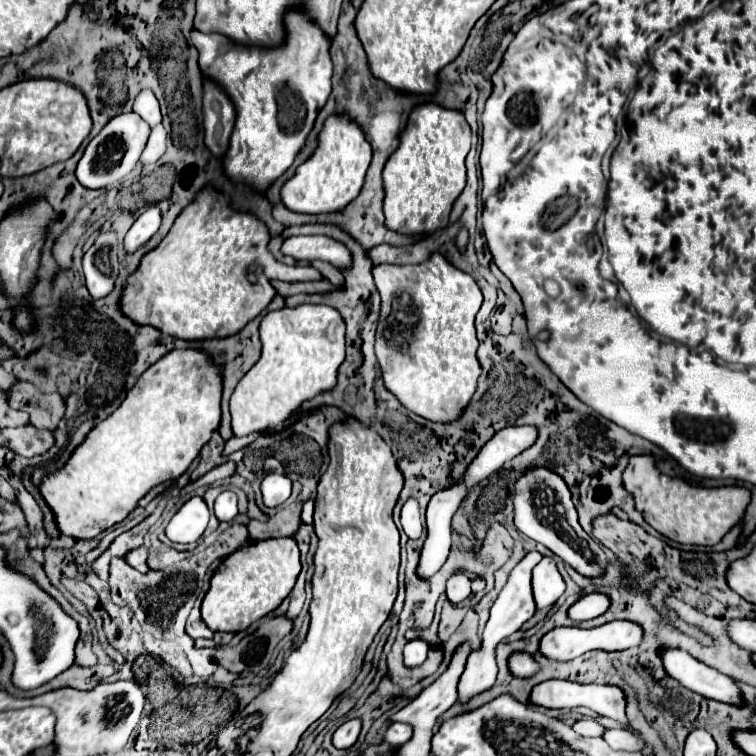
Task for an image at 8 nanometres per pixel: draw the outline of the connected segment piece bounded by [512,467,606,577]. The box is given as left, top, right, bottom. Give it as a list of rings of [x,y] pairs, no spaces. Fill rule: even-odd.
[[[530,467],[522,477],[518,477],[512,495],[514,505],[514,525],[530,539],[546,545],[564,563],[572,565],[578,573],[586,577],[596,577],[604,571],[606,555],[602,547],[578,525],[578,513],[572,503],[572,493],[560,475],[546,467]]]

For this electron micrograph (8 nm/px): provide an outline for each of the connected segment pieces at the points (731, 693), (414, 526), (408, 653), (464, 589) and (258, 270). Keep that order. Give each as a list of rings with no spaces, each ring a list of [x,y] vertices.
[[[662,649],[662,659],[666,673],[690,691],[736,707],[746,703],[740,687],[732,677],[726,677],[724,673],[700,663],[692,655],[686,655],[680,649]]]
[[[408,499],[402,507],[402,515],[400,515],[400,523],[404,533],[410,539],[418,539],[424,531],[424,525],[420,521],[420,513],[418,513],[418,501],[416,499]]]
[[[414,639],[404,647],[404,663],[408,667],[416,667],[420,663],[424,663],[424,659],[428,657],[428,643],[422,639]]]
[[[454,573],[446,583],[446,595],[452,603],[460,603],[470,597],[470,579],[466,573]]]
[[[206,185],[196,193],[194,201],[176,217],[170,233],[162,243],[146,253],[134,275],[128,277],[128,287],[122,295],[122,311],[140,325],[154,325],[162,333],[178,339],[194,341],[208,337],[228,337],[246,327],[276,295],[272,279],[280,281],[318,281],[322,275],[314,267],[288,267],[278,263],[268,249],[268,227],[244,211],[232,209],[232,199],[216,187]]]

